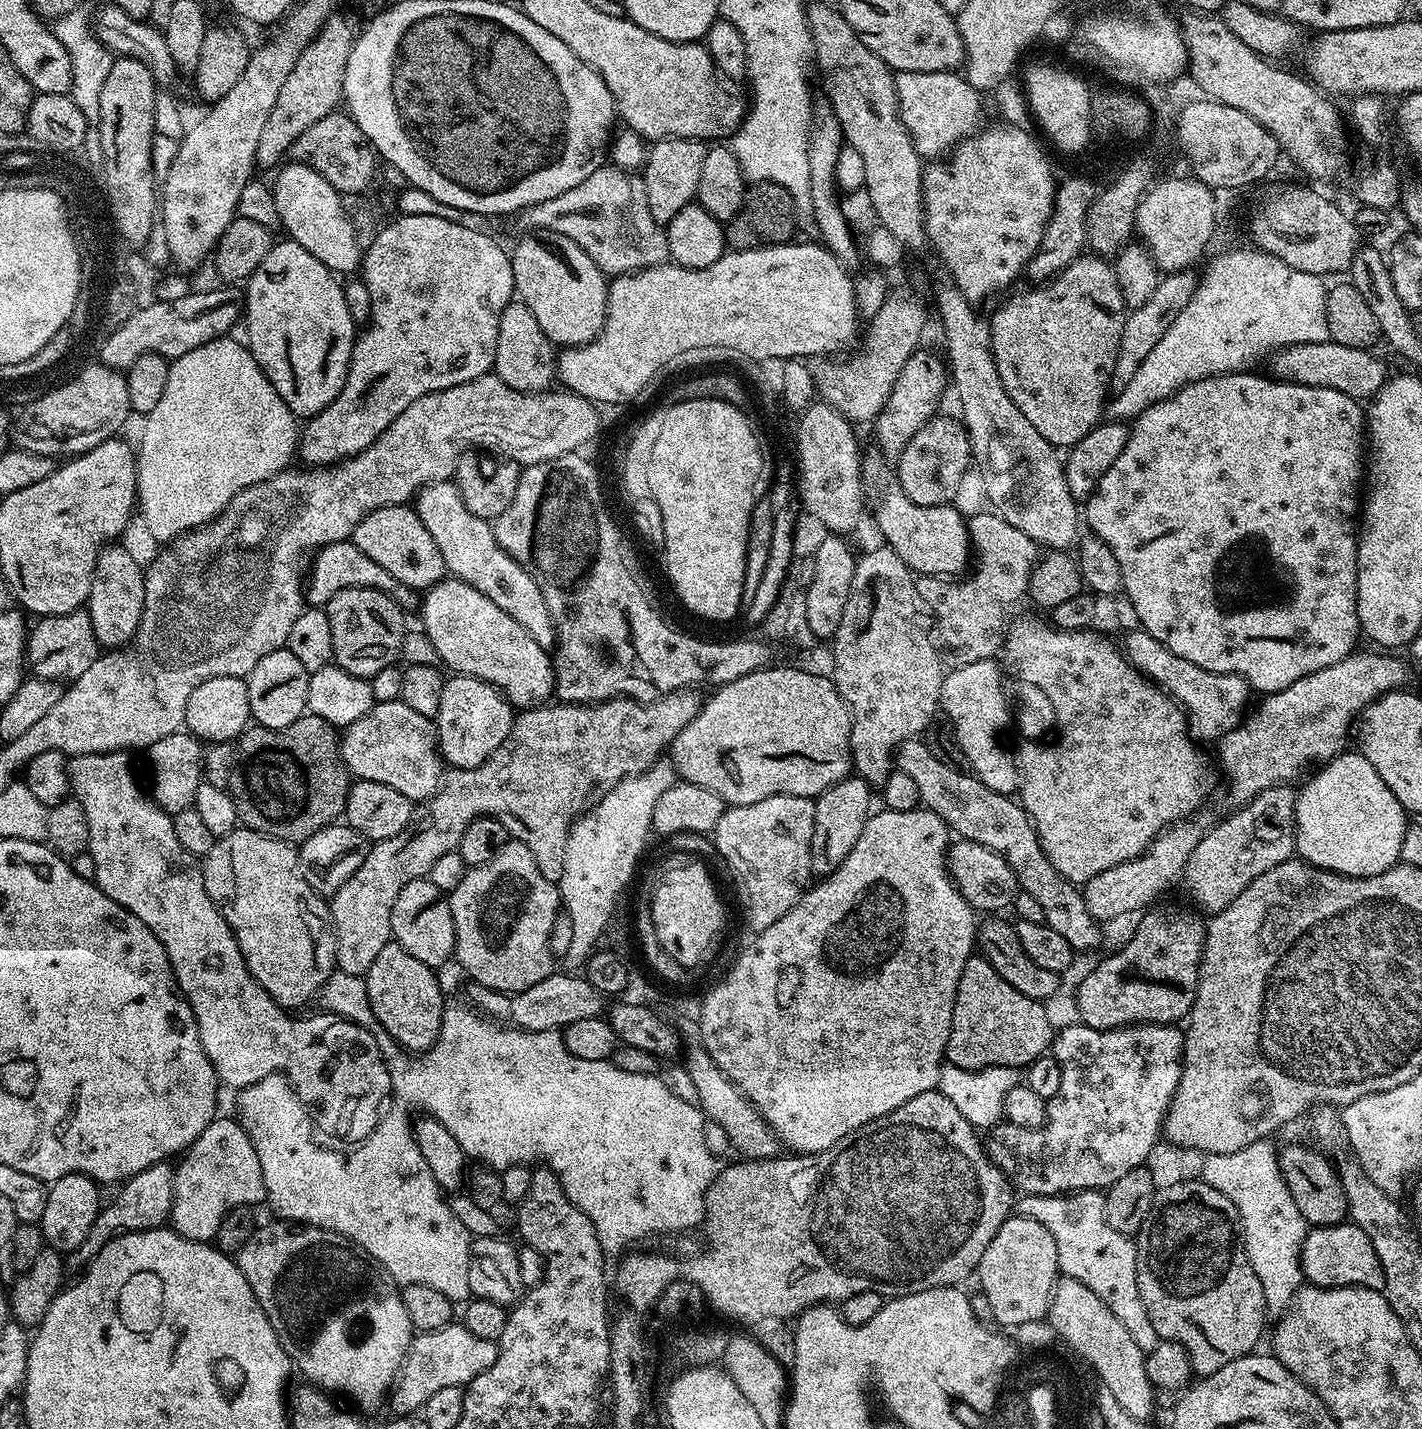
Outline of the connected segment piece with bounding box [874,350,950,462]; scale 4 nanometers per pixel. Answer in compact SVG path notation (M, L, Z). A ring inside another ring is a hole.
M917 350L916 353L902 366L902 374L894 382L894 390L890 398L884 403L884 409L876 416L874 427L876 427L876 444L881 456L885 461L895 462L899 460L902 450L906 450L906 442L922 430L926 421L937 415L936 403L940 395L950 384L950 373L943 355L935 356L932 352Z

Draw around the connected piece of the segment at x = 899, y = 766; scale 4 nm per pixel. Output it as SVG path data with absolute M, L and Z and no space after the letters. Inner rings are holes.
M920 738L904 740L896 747L894 768L917 784L921 805L938 814L959 839L978 842L1006 858L1014 870L1017 885L1042 905L1044 923L1058 930L1073 950L1088 952L1099 946L1101 925L1090 914L1083 891L1050 866L1050 858L1042 850L1032 819L1019 802L1012 796L990 790L977 776L946 766Z

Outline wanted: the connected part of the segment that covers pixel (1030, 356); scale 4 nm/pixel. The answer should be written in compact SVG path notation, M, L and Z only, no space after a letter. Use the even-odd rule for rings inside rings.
M1081 254L1054 279L1031 290L1033 292L1024 297L1010 297L990 316L992 353L998 366L998 378L1002 378L1002 386L1006 386L1006 394L1010 394L1014 406L1026 414L1030 426L1034 426L1046 442L1057 449L1068 450L1086 438L1105 415L1126 315L1122 290L1118 290L1115 267L1099 254Z

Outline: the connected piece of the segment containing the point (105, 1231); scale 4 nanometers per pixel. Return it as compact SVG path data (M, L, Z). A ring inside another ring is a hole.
M171 1163L154 1164L134 1174L119 1185L116 1197L105 1203L100 1209L98 1218L86 1234L86 1242L78 1246L67 1257L66 1264L69 1269L83 1269L106 1246L108 1242L119 1236L121 1232L141 1232L143 1228L159 1228L169 1223L172 1215L172 1174L174 1168Z

